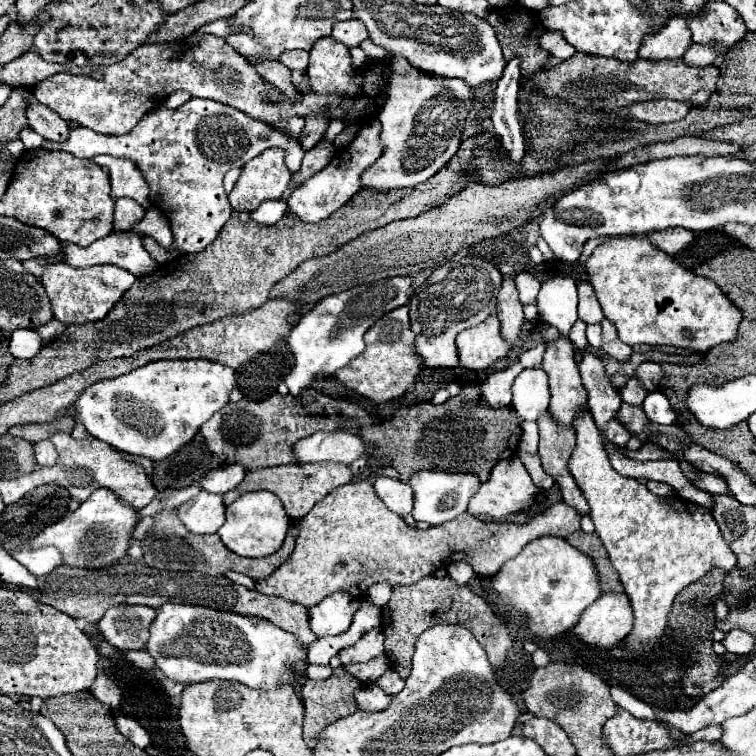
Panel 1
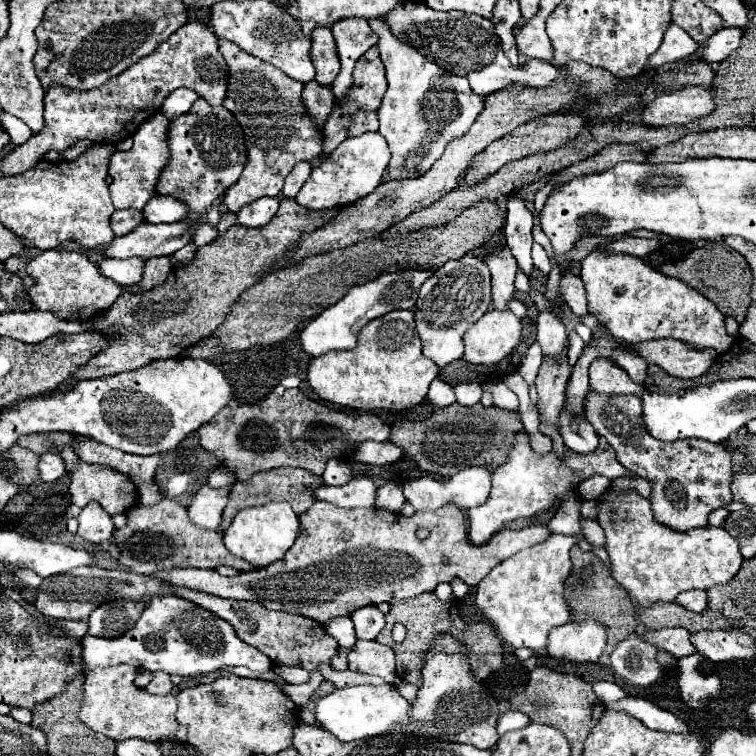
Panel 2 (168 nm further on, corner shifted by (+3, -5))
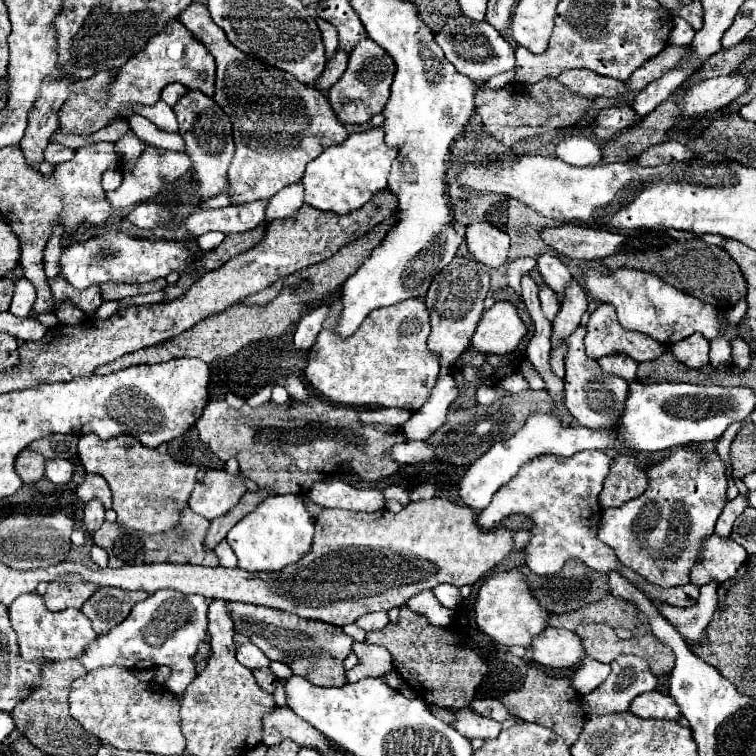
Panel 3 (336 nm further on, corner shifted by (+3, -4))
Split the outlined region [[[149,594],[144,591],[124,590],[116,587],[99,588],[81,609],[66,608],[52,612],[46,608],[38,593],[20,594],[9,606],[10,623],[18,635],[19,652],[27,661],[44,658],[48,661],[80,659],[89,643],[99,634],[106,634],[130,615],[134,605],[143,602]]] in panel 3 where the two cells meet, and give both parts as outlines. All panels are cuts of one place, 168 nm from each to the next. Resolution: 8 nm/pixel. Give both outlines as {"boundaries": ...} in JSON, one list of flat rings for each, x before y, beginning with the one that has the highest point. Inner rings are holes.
{"boundaries":[[[101,587,86,600,81,612,90,620,97,635,106,634,121,624,130,615,134,605,143,602,147,596,149,594,144,591]],[[38,593,20,594,9,606,10,623,18,635,19,652,27,661,44,658,48,661,80,659,89,643,96,639,90,620,81,609,66,608,52,612,46,608,43,596]]]}

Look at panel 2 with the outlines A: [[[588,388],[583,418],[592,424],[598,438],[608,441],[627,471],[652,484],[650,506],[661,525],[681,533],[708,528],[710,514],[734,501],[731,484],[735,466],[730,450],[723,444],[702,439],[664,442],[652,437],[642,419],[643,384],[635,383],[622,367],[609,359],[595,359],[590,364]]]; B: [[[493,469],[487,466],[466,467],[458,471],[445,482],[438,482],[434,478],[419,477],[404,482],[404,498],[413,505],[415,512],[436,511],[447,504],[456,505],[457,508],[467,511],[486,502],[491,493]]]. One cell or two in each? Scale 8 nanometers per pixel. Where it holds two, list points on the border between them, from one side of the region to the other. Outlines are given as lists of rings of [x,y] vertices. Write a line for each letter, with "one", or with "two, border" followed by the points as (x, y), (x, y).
A: two, border (589, 390), (592, 389), (610, 395), (636, 393), (640, 396)
B: one

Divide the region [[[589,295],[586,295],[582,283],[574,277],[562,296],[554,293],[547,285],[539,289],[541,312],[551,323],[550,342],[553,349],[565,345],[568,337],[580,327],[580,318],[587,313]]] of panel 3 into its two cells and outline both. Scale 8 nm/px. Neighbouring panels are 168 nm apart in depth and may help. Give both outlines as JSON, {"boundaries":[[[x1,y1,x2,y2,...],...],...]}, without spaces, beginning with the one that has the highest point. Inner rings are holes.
{"boundaries":[[[574,277,571,284,568,284,567,291,564,291,560,298,561,307,556,319,551,322,550,342,553,349,565,345,572,332,580,327,580,318,587,313,589,300,582,283]],[[542,284,539,289,539,302,541,304,541,312,544,313,548,322,554,322,556,315,561,307,561,296,554,293,547,285]]]}

